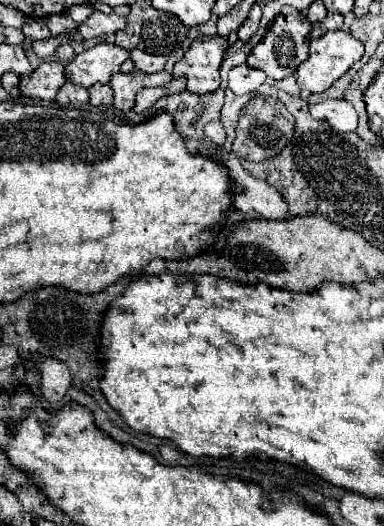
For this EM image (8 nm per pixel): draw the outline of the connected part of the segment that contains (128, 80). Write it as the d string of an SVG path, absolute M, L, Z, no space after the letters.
M133 70L131 74L115 72L111 76L111 88L115 90L113 106L121 112L127 112L135 106L135 96L139 90L147 86L163 86L169 80L171 80L169 72L155 72L155 74L147 74L141 70Z

